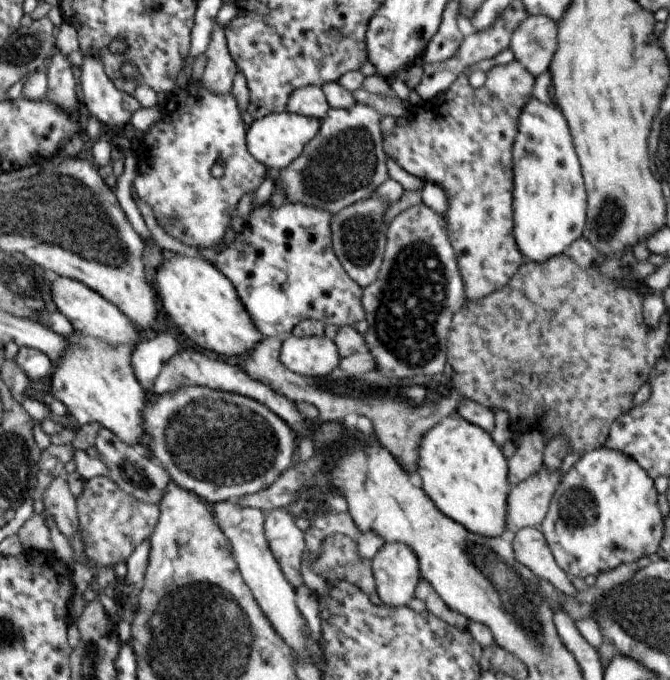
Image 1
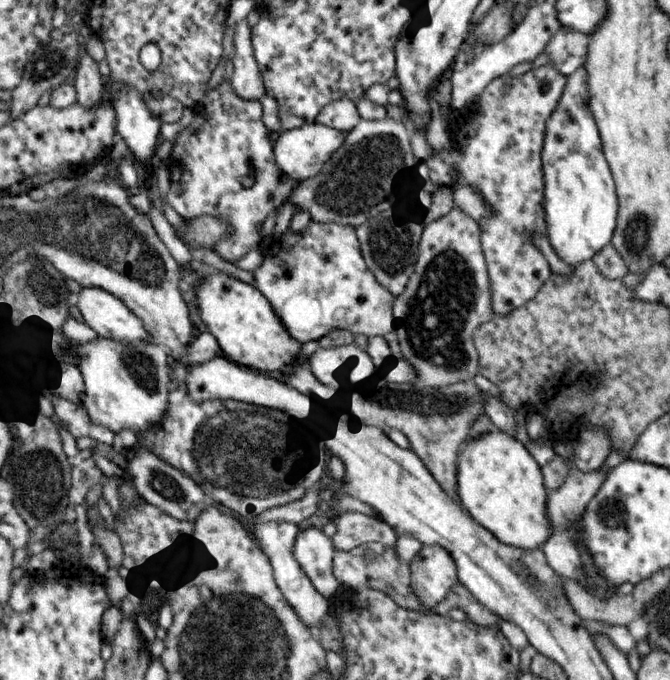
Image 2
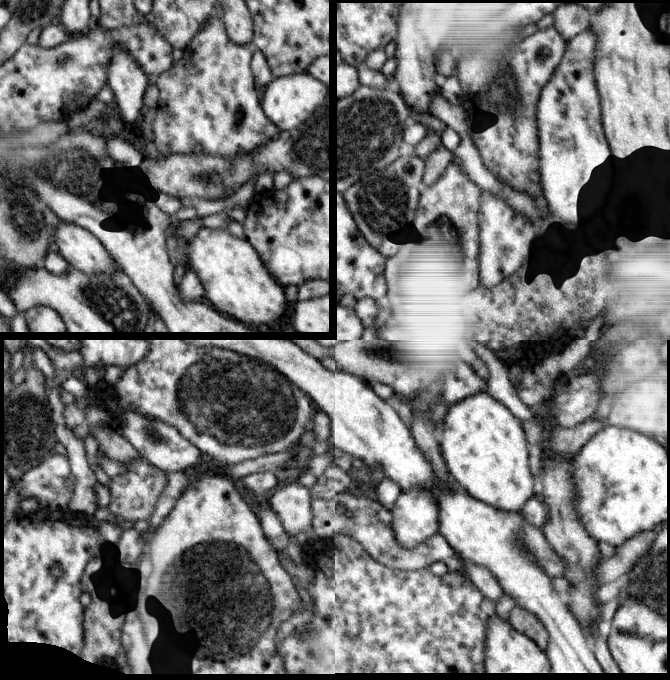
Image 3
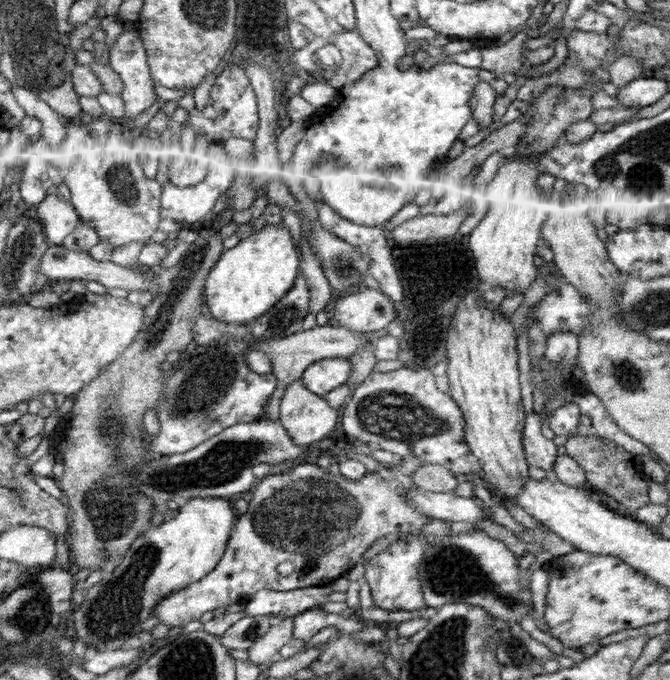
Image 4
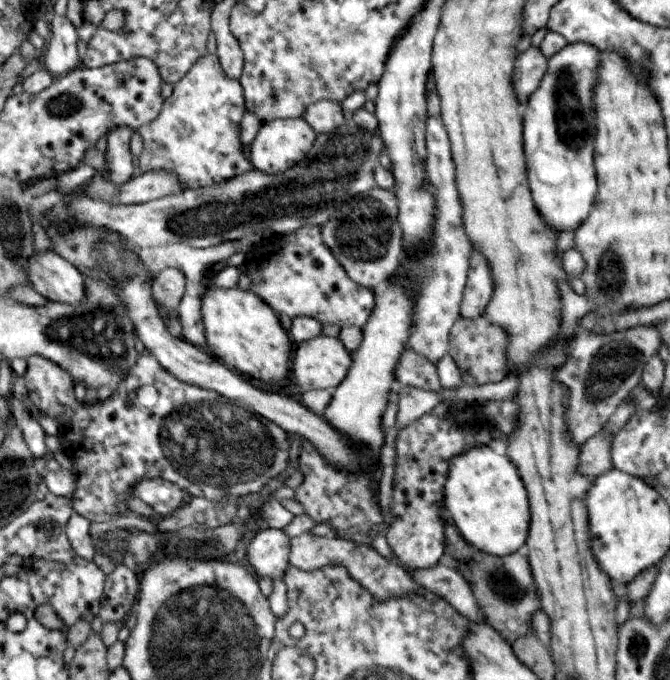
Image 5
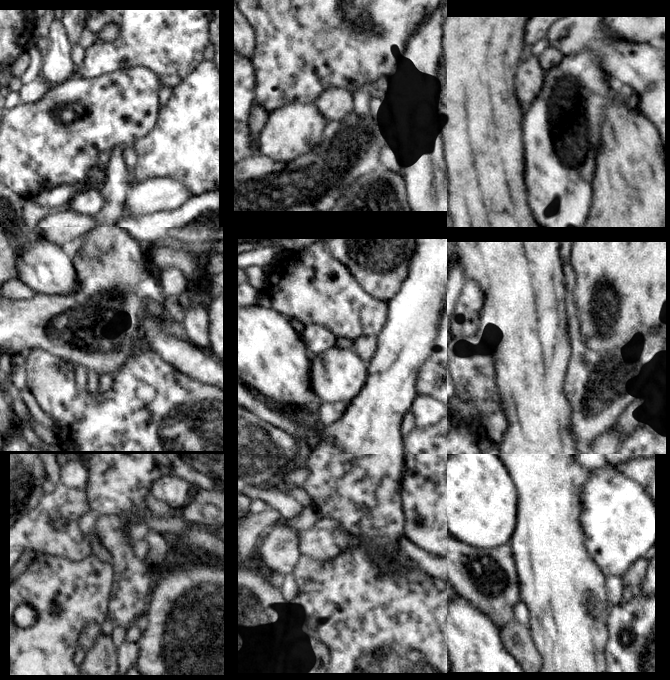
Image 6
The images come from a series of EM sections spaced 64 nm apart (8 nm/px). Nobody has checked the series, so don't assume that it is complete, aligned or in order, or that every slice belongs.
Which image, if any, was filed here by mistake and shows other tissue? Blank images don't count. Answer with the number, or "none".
4

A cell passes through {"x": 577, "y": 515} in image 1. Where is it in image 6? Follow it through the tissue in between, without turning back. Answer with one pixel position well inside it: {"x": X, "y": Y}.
{"x": 620, "y": 523}

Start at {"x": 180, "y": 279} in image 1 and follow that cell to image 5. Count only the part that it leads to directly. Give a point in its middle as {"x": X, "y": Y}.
{"x": 244, "y": 332}

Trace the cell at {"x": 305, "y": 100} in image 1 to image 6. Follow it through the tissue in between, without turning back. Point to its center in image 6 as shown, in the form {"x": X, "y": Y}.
{"x": 337, "y": 104}

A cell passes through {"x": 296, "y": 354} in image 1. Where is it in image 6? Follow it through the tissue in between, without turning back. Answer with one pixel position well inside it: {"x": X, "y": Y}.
{"x": 338, "y": 375}

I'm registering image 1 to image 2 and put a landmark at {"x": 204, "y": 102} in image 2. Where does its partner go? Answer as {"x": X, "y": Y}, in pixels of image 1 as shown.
{"x": 178, "y": 90}

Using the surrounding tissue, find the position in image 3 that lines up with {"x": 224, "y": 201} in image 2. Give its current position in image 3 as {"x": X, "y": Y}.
{"x": 208, "y": 147}

